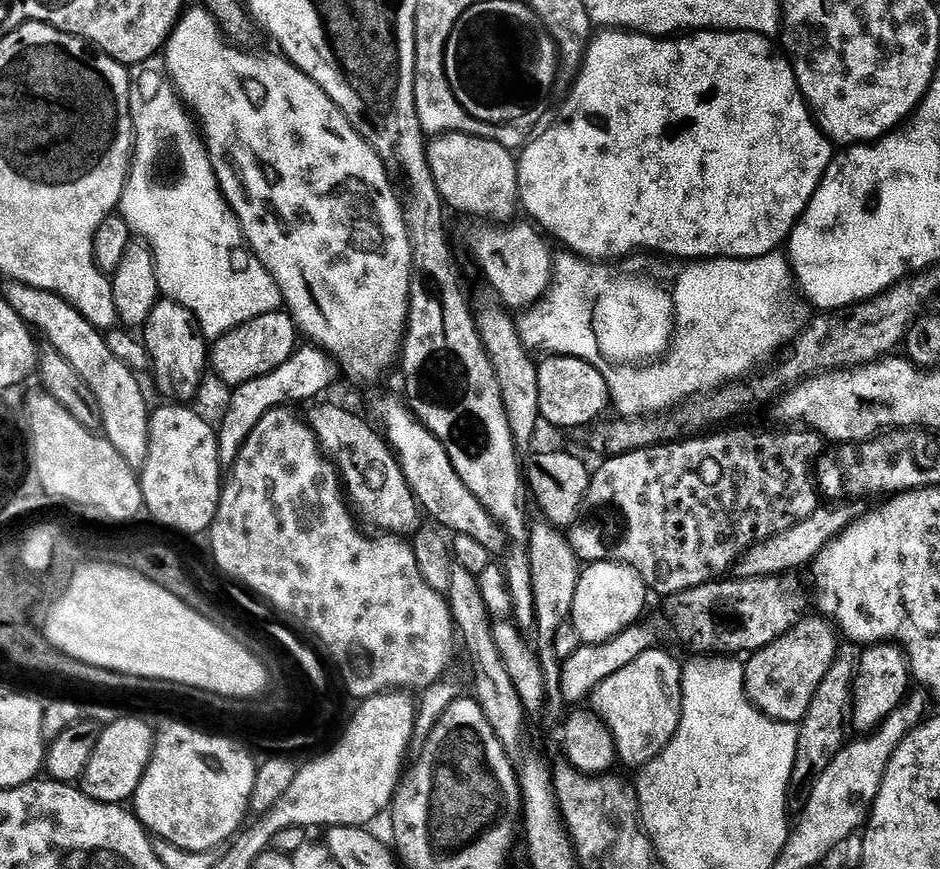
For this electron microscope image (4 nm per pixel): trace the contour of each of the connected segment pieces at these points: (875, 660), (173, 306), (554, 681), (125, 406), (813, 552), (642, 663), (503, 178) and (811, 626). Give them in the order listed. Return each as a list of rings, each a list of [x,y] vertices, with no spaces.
[[[881,642],[879,644],[867,645],[859,653],[859,660],[856,663],[855,676],[851,684],[851,709],[850,724],[857,728],[857,733],[867,734],[874,728],[879,728],[880,723],[884,721],[892,711],[899,707],[909,693],[910,669],[908,666],[908,657],[904,654],[904,649],[895,642]]]
[[[157,299],[144,323],[142,343],[148,352],[150,372],[156,375],[156,384],[160,387],[161,394],[172,396],[168,398],[176,402],[191,401],[206,375],[206,363],[209,361],[205,337],[192,312],[173,300]]]
[[[547,522],[531,525],[527,533],[526,549],[529,566],[532,568],[533,602],[535,604],[534,623],[536,632],[541,636],[538,655],[540,666],[544,671],[544,683],[548,686],[559,685],[562,660],[552,648],[553,636],[561,623],[567,621],[574,602],[575,587],[582,569],[581,562],[576,561],[577,549],[571,548],[565,533],[559,527]]]
[[[15,282],[5,285],[3,299],[23,318],[25,324],[45,336],[46,344],[73,367],[74,373],[84,383],[87,395],[99,409],[103,435],[113,444],[125,463],[131,466],[143,465],[148,453],[150,407],[144,401],[144,392],[140,389],[141,377],[110,352],[105,333],[86,322],[86,318],[82,318],[82,314],[78,314],[70,302],[58,294],[38,290],[34,286]]]
[[[821,506],[810,516],[785,531],[780,531],[768,539],[760,540],[749,552],[744,553],[734,565],[734,572],[741,580],[756,579],[761,576],[777,576],[787,573],[788,569],[802,564],[807,565],[816,559],[818,553],[852,522],[854,512],[846,506],[827,508]]]
[[[653,646],[640,657],[635,658],[628,666],[622,667],[617,673],[597,684],[590,695],[590,708],[610,730],[614,738],[616,755],[621,765],[639,770],[654,759],[674,738],[680,725],[682,714],[682,675],[681,661],[676,661],[668,652],[659,652]]]
[[[445,132],[435,135],[425,147],[426,160],[433,174],[434,187],[441,201],[450,209],[478,216],[480,220],[508,217],[519,201],[519,165],[513,151],[494,140],[484,139],[466,133]]]
[[[805,615],[793,628],[747,657],[744,664],[744,689],[748,701],[778,722],[798,725],[810,708],[815,691],[834,662],[837,633],[823,615]]]

